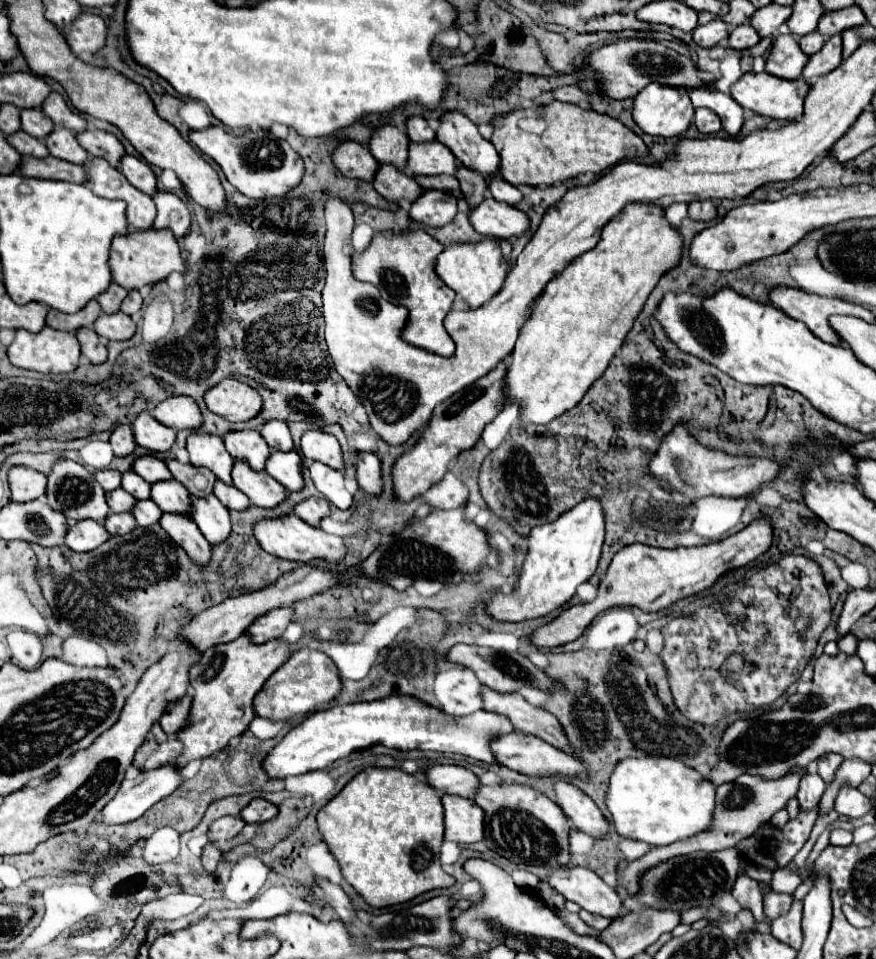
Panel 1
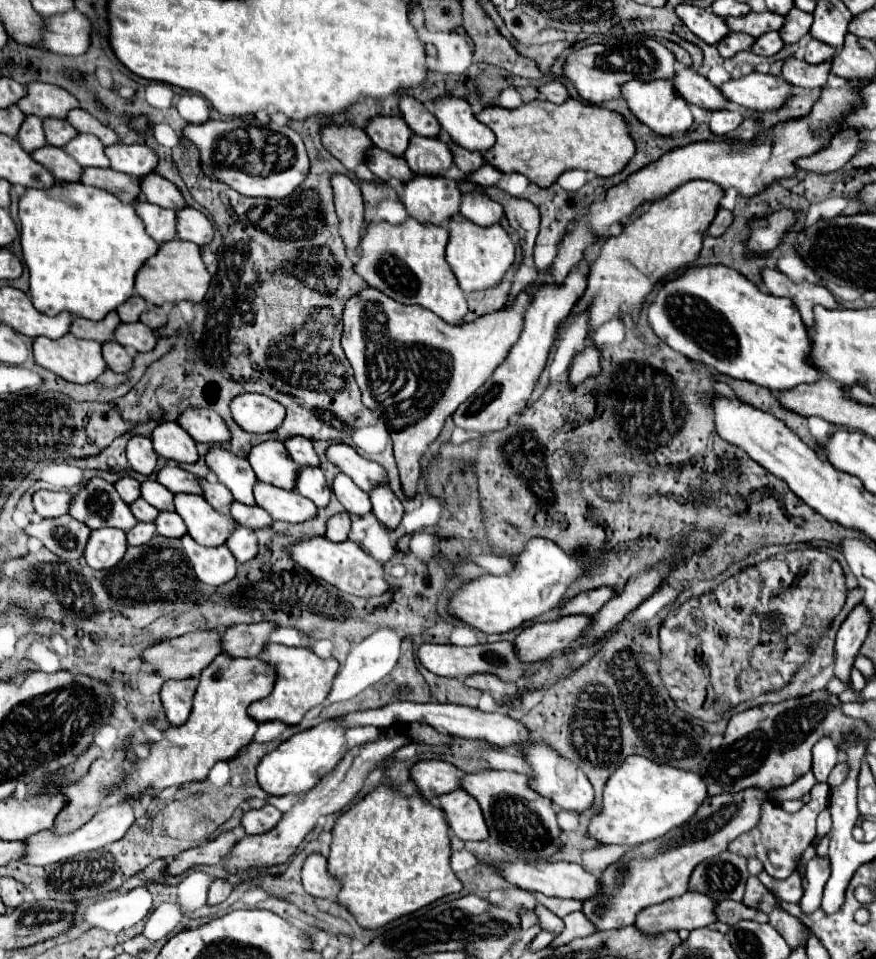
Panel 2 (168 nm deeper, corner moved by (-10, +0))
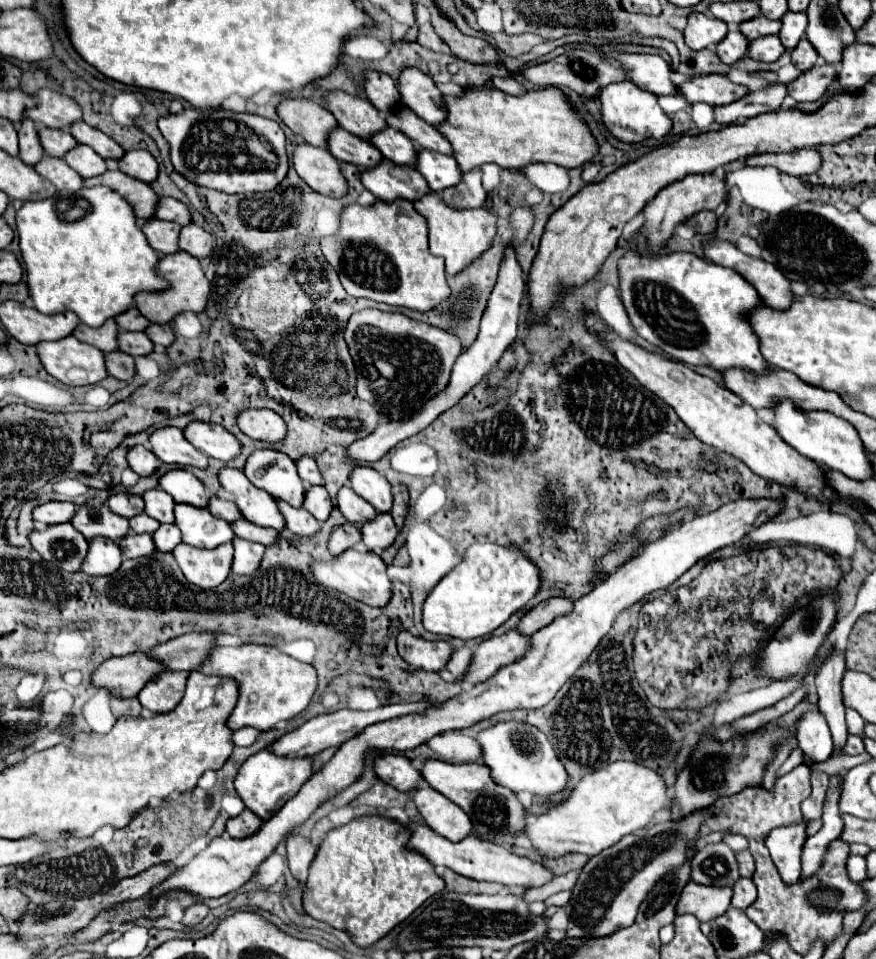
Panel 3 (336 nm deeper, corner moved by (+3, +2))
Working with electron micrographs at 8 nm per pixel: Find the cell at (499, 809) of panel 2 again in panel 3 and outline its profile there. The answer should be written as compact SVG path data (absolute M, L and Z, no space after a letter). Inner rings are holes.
M426 759L424 765L420 767L420 773L424 777L424 781L436 789L438 793L442 793L444 797L448 797L452 803L456 803L458 807L462 807L466 811L466 815L472 819L476 831L480 835L496 835L496 833L506 833L506 835L516 835L524 829L524 821L528 817L528 813L524 811L524 807L520 805L520 801L516 799L516 795L506 789L500 787L498 783L494 783L490 779L490 769L478 763L446 763L446 761L438 761L438 759Z

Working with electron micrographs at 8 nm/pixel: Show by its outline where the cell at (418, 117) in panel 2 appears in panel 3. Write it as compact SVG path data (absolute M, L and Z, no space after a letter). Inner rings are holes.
M364 71L364 93L382 115L390 113L390 109L400 103L396 81L386 73Z

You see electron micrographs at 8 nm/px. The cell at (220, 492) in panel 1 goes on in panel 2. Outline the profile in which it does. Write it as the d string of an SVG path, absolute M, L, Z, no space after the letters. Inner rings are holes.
M233 501L231 507L231 515L233 519L237 519L237 523L249 527L249 529L257 529L257 527L267 527L273 523L273 519L269 517L269 513L265 509L261 509L259 505L255 507L245 507L243 503Z

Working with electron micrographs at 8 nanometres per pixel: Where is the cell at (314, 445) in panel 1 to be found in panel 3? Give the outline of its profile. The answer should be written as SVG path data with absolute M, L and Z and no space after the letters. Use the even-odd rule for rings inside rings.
M358 465L350 477L350 487L362 499L366 499L370 505L374 505L374 509L378 509L380 513L390 513L392 499L394 499L390 483L386 481L384 475L380 475L372 467Z

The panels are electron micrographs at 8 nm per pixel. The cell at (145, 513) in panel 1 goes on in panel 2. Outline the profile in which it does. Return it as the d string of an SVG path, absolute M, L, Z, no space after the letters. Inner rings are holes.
M161 511L155 519L155 527L157 533L165 537L183 537L187 533L185 523L181 523L181 517L175 511Z

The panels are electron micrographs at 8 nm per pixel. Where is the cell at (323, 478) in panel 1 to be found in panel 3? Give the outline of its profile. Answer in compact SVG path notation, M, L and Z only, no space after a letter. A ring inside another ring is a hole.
M342 487L338 493L338 509L350 523L364 523L376 517L376 509L364 501L360 495L356 495L350 487Z

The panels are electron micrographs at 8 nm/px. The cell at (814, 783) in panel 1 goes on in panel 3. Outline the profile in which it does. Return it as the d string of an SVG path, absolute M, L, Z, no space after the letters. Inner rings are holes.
M820 709L806 711L798 721L798 745L804 753L808 753L816 763L822 763L832 753L832 735L828 723Z

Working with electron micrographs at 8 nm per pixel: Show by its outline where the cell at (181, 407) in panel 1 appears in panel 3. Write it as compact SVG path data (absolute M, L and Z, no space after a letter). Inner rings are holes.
M192 421L184 429L184 435L196 449L200 449L208 457L220 459L224 463L228 463L230 459L240 455L240 441L216 423Z

